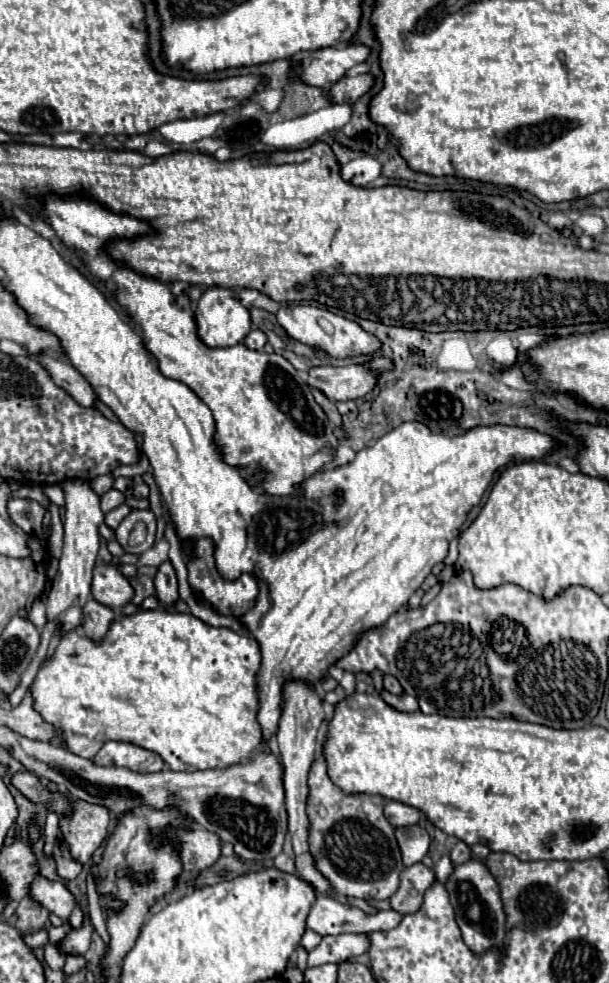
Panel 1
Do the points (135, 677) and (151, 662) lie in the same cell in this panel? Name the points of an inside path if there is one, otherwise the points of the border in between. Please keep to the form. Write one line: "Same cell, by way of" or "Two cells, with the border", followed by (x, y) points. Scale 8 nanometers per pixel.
Same cell, by way of (144, 672)

